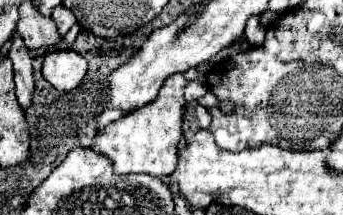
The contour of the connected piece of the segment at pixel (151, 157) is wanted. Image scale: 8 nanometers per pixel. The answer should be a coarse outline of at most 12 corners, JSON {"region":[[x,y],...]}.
{"region":[[182,72],[96,134],[116,174],[166,178],[182,138]]}

